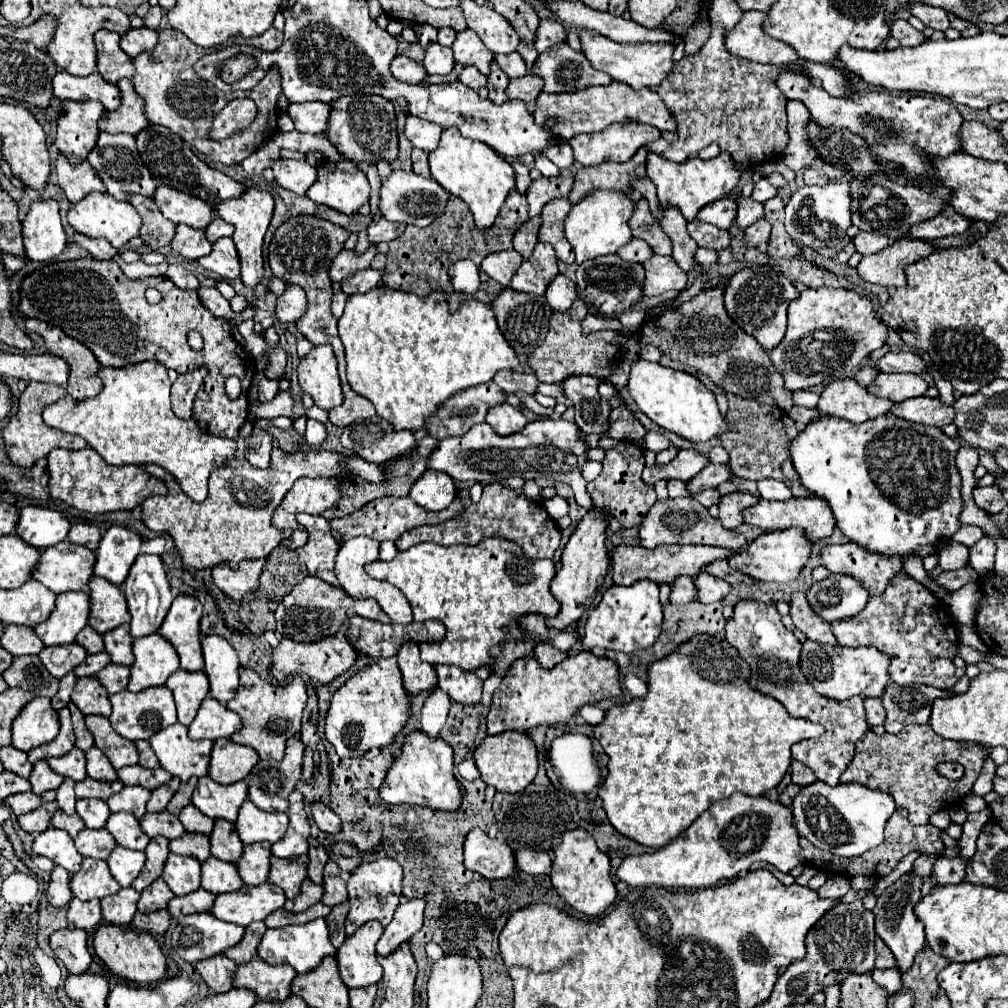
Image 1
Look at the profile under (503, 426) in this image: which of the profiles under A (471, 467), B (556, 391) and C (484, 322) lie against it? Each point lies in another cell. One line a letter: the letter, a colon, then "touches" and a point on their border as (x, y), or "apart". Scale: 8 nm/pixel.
A: touches (505, 435)
B: apart
C: apart

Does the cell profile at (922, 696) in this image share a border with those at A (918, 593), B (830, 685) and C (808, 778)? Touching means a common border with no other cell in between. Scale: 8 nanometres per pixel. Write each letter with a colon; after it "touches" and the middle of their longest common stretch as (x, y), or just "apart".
A: touches (919, 683)
B: touches (884, 689)
C: apart

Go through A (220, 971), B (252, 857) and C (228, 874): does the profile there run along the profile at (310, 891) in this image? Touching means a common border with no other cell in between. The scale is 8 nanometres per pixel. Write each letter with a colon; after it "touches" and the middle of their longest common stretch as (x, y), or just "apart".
A: apart
B: apart
C: apart

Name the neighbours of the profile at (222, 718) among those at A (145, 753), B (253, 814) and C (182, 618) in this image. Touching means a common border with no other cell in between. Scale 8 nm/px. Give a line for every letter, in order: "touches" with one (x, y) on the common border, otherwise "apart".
A: apart
B: apart
C: apart

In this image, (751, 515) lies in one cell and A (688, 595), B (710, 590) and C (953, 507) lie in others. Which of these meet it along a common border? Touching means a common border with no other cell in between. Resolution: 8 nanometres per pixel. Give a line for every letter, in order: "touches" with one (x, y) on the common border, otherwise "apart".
A: apart
B: apart
C: touches (828, 505)

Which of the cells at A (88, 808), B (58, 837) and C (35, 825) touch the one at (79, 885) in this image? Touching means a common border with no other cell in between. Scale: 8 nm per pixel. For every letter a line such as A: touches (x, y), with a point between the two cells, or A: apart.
A: apart
B: touches (80, 868)
C: apart

